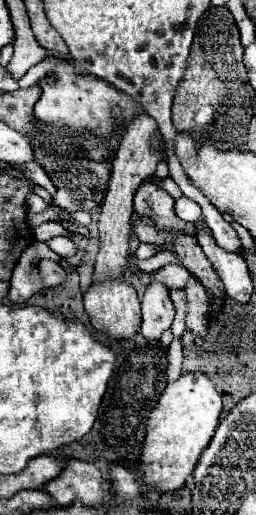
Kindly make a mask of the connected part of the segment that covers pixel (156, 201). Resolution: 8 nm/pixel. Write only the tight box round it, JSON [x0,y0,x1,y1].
[135,182,211,236]

